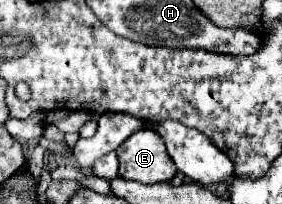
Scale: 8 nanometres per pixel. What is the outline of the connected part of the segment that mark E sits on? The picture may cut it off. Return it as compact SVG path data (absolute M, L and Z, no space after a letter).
M141 129L127 137L115 153L119 157L119 175L125 179L151 185L171 181L177 173L171 157L167 157L163 139L151 129Z

